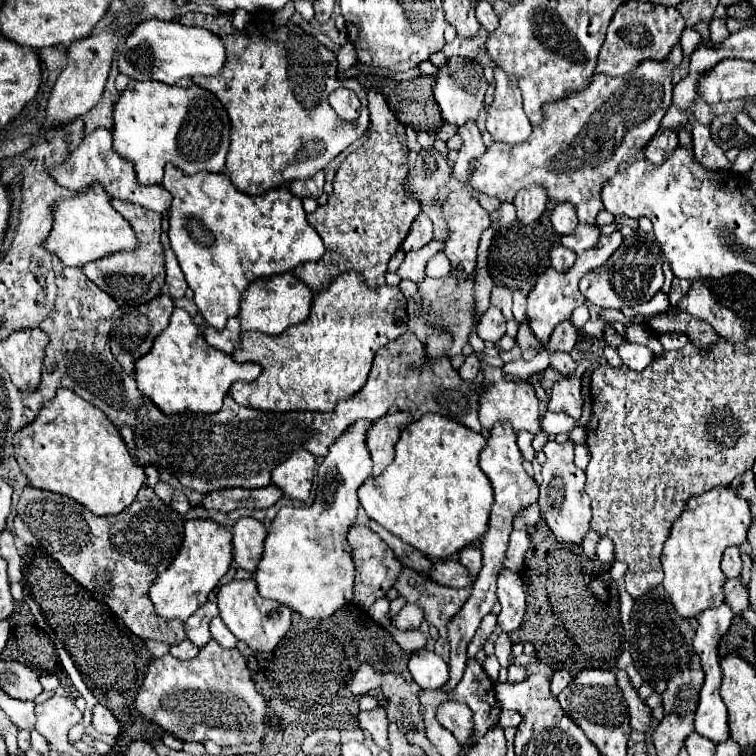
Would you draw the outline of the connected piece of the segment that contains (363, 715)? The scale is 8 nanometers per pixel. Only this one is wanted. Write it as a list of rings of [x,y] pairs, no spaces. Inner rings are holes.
[[[374,708],[370,712],[359,712],[359,727],[362,730],[368,730],[372,734],[372,740],[382,748],[382,750],[390,750],[390,742],[388,742],[388,718],[386,718],[386,710],[384,708]]]

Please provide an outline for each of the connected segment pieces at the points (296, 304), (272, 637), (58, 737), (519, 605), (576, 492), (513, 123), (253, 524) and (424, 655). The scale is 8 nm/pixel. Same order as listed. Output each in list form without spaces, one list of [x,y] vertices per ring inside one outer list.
[[[284,272],[278,276],[272,276],[268,280],[256,280],[246,290],[246,298],[242,300],[242,310],[240,310],[240,320],[244,330],[258,330],[264,334],[280,334],[292,324],[302,324],[310,316],[310,308],[314,302],[314,292],[300,282],[294,274]]]
[[[232,580],[220,586],[216,598],[220,618],[238,640],[244,640],[252,648],[252,652],[272,652],[290,628],[292,610],[288,606],[262,598],[256,590],[254,580]]]
[[[52,696],[44,704],[36,706],[36,730],[58,750],[70,750],[68,732],[74,724],[80,722],[82,712],[70,698]]]
[[[504,568],[498,576],[498,602],[502,606],[498,614],[498,626],[504,632],[512,632],[520,626],[526,612],[526,596],[522,590],[522,580],[512,570]]]
[[[548,440],[544,446],[546,462],[542,466],[542,484],[540,484],[540,514],[546,520],[550,532],[560,544],[580,546],[590,532],[590,498],[584,492],[586,476],[574,464],[574,444],[570,440],[556,442]]]
[[[500,68],[494,70],[496,92],[494,106],[486,116],[486,130],[494,142],[524,144],[532,132],[532,125],[522,108],[522,96],[514,78],[508,78]]]
[[[240,518],[232,532],[234,564],[242,570],[254,572],[262,556],[262,544],[266,538],[266,528],[254,518]]]
[[[418,650],[408,660],[408,670],[422,690],[438,690],[448,680],[448,664],[430,650]]]

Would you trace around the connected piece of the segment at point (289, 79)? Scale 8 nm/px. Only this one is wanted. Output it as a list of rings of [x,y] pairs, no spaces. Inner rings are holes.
[[[188,12],[180,18],[180,24],[190,26],[204,26],[218,34],[224,40],[228,62],[216,78],[194,78],[194,84],[210,90],[228,110],[230,122],[232,122],[232,142],[226,158],[226,170],[232,180],[232,184],[250,196],[262,196],[268,190],[280,188],[284,184],[290,184],[294,180],[304,180],[314,176],[318,170],[322,170],[330,160],[334,160],[342,150],[346,150],[350,144],[354,144],[366,130],[370,128],[370,116],[368,116],[368,102],[366,102],[366,90],[360,84],[352,84],[348,80],[336,78],[336,56],[326,46],[316,42],[312,36],[308,36],[302,28],[288,22],[286,26],[274,26],[260,16],[252,18],[252,22],[240,32],[232,26],[230,14],[202,14],[202,12]],[[338,88],[350,88],[356,92],[356,96],[362,102],[362,114],[356,122],[344,122],[338,118],[338,114],[328,104],[328,96]]]

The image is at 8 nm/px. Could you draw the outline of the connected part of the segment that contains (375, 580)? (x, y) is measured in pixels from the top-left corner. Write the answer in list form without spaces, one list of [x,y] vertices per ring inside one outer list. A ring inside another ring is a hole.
[[[352,526],[348,530],[348,544],[352,548],[352,560],[356,566],[352,602],[356,606],[362,606],[364,610],[368,610],[378,598],[384,598],[386,592],[394,586],[394,582],[402,570],[402,564],[396,560],[394,552],[386,546],[386,542],[368,526]]]

